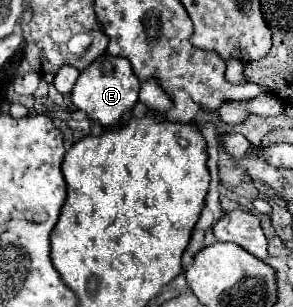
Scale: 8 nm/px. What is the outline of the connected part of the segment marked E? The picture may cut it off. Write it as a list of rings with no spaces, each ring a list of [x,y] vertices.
[[[102,53],[88,69],[80,73],[74,89],[70,91],[70,99],[90,119],[108,127],[108,125],[118,125],[120,119],[126,113],[130,113],[130,109],[138,101],[138,89],[140,81],[132,71],[130,61],[126,61],[126,57],[114,57],[110,53]]]

